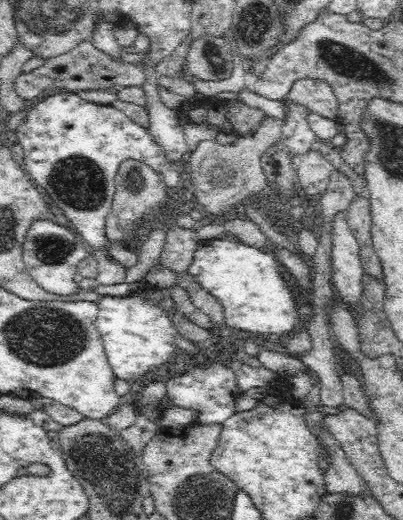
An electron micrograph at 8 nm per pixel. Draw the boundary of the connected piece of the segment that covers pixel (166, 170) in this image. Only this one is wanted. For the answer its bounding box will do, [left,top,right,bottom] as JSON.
[16,92,185,284]

